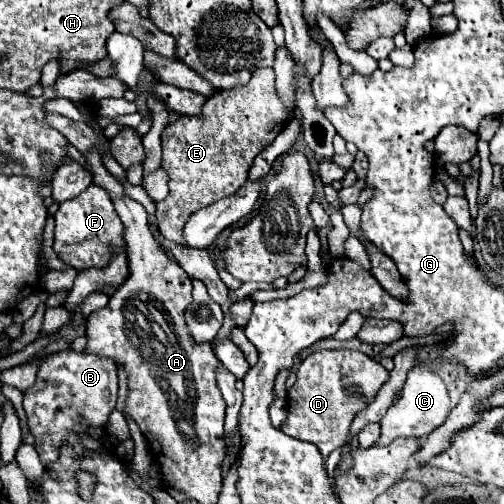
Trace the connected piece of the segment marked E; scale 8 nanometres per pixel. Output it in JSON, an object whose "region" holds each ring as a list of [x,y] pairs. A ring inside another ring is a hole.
{"region":[[[258,68],[246,86],[222,90],[210,96],[200,116],[180,116],[162,132],[162,166],[170,176],[168,196],[156,204],[160,234],[176,244],[184,244],[182,230],[188,218],[200,208],[230,196],[246,180],[254,158],[274,142],[286,128],[288,112],[274,88],[272,68]]]}

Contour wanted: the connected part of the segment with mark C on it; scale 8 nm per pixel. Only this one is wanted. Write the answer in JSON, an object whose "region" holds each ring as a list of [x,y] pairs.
{"region":[[[416,364],[408,372],[406,386],[402,388],[402,398],[394,406],[390,406],[386,416],[382,418],[382,436],[378,440],[378,446],[386,446],[396,438],[426,436],[432,430],[436,430],[440,424],[444,424],[448,412],[450,412],[450,398],[448,398],[446,384],[428,366]]]}

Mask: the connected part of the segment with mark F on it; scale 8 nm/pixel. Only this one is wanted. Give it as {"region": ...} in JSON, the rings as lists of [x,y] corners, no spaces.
{"region":[[[90,184],[84,192],[76,198],[66,200],[60,204],[58,212],[54,214],[54,252],[56,256],[72,266],[72,268],[92,268],[92,266],[106,266],[112,254],[110,244],[118,250],[124,246],[124,224],[118,212],[112,208],[112,200],[104,188]]]}

